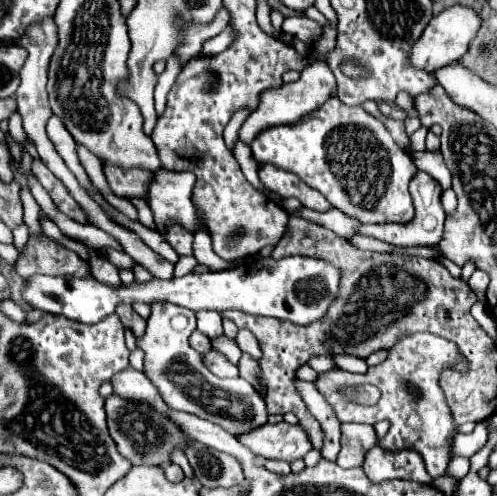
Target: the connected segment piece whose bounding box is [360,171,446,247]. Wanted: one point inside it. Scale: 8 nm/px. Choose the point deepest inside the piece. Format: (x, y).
(426, 228)

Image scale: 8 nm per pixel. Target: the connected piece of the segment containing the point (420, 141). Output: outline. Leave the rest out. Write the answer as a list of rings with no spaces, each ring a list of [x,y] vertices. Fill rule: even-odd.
[[[422,126],[410,136],[410,147],[412,152],[425,151],[425,139],[428,133],[428,128]]]

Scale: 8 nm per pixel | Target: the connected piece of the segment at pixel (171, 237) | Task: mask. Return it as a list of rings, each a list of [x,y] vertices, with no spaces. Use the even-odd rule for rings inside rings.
[[[178,223],[168,225],[168,243],[180,255],[192,255],[192,233]]]

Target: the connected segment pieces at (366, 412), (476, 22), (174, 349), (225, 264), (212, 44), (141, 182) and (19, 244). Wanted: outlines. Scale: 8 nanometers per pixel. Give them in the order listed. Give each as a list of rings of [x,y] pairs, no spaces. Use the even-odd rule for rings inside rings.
[[[416,333],[404,337],[396,343],[386,361],[368,367],[366,373],[350,373],[344,369],[330,369],[318,373],[312,381],[314,387],[322,393],[326,403],[332,405],[340,423],[370,423],[388,419],[390,429],[378,445],[386,451],[400,451],[400,449],[414,449],[424,457],[428,473],[436,479],[446,473],[452,461],[452,439],[458,435],[458,423],[452,419],[452,411],[448,411],[448,403],[444,403],[444,391],[440,389],[440,373],[444,369],[452,369],[452,359],[460,359],[460,351],[454,343],[436,337],[432,333]],[[344,383],[372,383],[380,389],[380,399],[374,407],[360,407],[354,405],[338,395],[338,385]]]
[[[460,5],[444,9],[438,17],[434,17],[426,25],[420,39],[416,39],[416,43],[412,43],[412,51],[408,53],[412,67],[420,67],[420,69],[428,71],[430,75],[434,75],[440,67],[446,67],[448,63],[456,63],[466,53],[478,27],[480,27],[480,17],[472,9],[460,7]]]
[[[152,303],[150,309],[152,313],[148,317],[148,327],[144,337],[138,341],[138,347],[146,353],[144,373],[158,387],[162,399],[172,409],[208,419],[234,437],[262,427],[268,421],[268,413],[260,393],[242,377],[220,379],[212,375],[204,367],[200,353],[188,345],[188,337],[196,329],[196,313],[186,307],[176,307],[174,303]]]
[[[204,231],[194,233],[194,257],[198,259],[198,263],[206,265],[210,271],[224,271],[224,269],[232,269],[234,267],[232,261],[224,261],[224,259],[220,259],[214,253],[212,239]]]
[[[226,27],[220,35],[216,35],[216,37],[212,37],[212,39],[208,39],[204,45],[202,45],[202,49],[200,49],[200,53],[198,53],[198,57],[208,57],[208,55],[218,55],[220,51],[224,51],[232,41],[232,31],[230,31],[230,27]]]
[[[104,167],[110,189],[120,197],[146,197],[146,187],[152,179],[150,171],[130,169],[124,171],[120,167]]]
[[[23,222],[13,230],[14,246],[16,249],[21,249],[29,239],[28,227]]]

